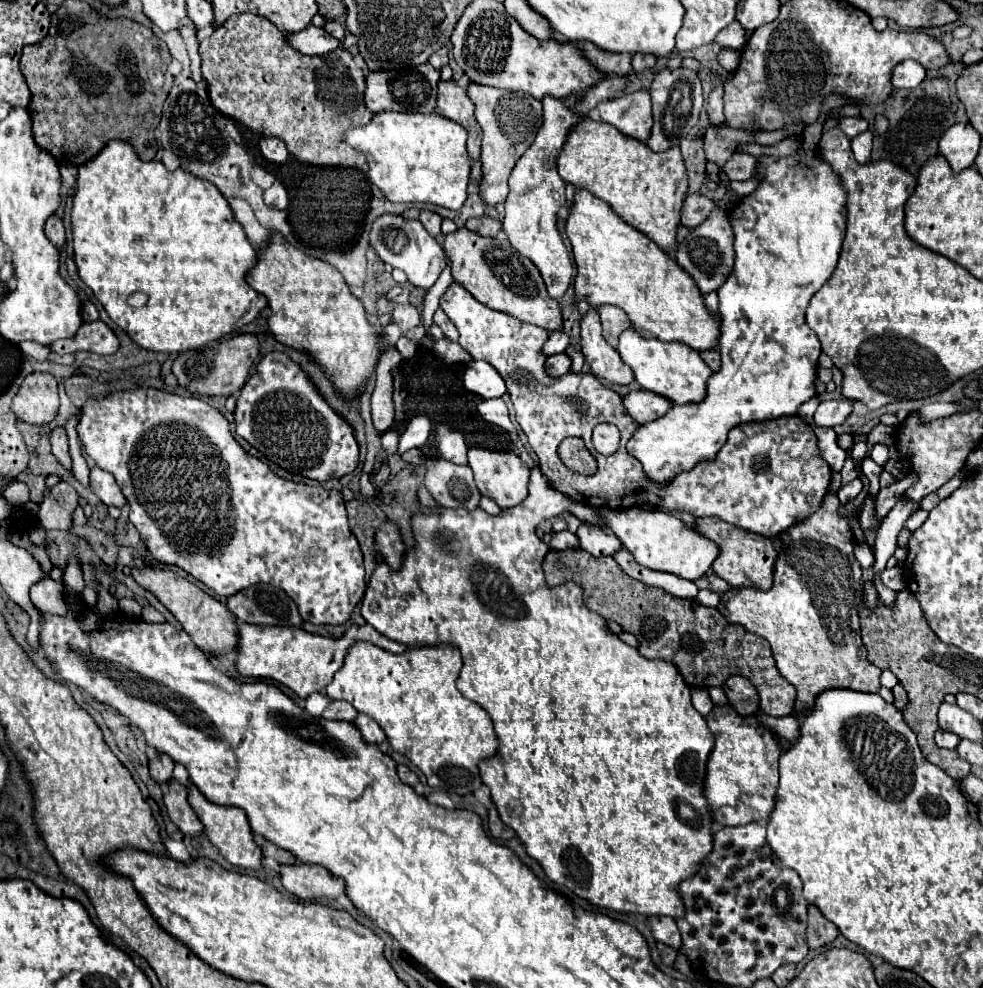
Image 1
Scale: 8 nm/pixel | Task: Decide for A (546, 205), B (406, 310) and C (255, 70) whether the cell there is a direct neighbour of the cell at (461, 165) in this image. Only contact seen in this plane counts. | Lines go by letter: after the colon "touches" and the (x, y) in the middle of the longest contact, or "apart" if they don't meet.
A: apart
B: apart
C: touches (352, 146)

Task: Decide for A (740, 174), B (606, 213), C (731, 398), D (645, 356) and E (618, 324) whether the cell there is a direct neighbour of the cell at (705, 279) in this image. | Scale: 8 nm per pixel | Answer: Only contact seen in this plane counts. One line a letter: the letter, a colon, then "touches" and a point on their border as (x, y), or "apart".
A: apart
B: touches (688, 275)
C: touches (734, 249)
D: apart
E: apart

